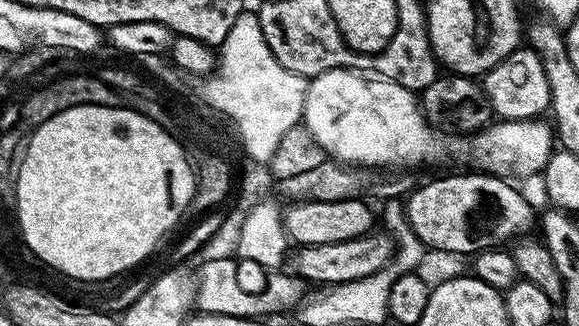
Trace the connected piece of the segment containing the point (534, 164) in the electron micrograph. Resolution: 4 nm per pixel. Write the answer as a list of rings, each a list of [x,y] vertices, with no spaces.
[[[331,69],[325,73],[320,73],[317,77],[313,77],[308,81],[308,90],[306,91],[306,99],[304,100],[302,124],[310,131],[310,135],[314,135],[314,139],[318,139],[318,143],[329,158],[335,159],[349,167],[417,167],[416,165],[440,165],[443,161],[457,161],[460,164],[457,166],[460,167],[468,166],[476,171],[487,171],[497,177],[517,179],[516,177],[528,177],[531,173],[539,174],[544,166],[548,164],[548,158],[554,152],[554,129],[547,120],[544,122],[544,119],[533,119],[530,121],[505,121],[503,119],[496,119],[485,125],[484,128],[476,130],[471,136],[453,135],[443,129],[436,128],[436,126],[425,119],[423,111],[420,110],[420,102],[417,94],[413,90],[402,87],[397,81],[389,81],[387,79],[372,79],[376,81],[367,81],[364,77],[367,76],[355,69]]]

